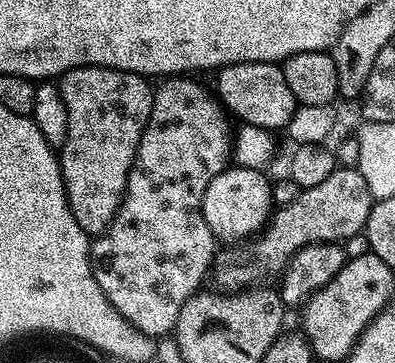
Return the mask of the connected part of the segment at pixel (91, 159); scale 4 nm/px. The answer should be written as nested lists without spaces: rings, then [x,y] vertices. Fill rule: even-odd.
[[[81,66],[75,70],[69,70],[67,74],[61,75],[57,88],[62,94],[64,108],[67,109],[67,138],[60,147],[60,165],[62,167],[62,187],[66,190],[67,204],[70,206],[71,214],[75,217],[76,223],[89,235],[97,236],[109,226],[118,211],[122,202],[122,196],[126,192],[126,177],[130,175],[130,167],[134,165],[134,159],[138,153],[138,141],[142,135],[143,128],[148,124],[148,116],[152,112],[152,100],[154,90],[149,86],[147,79],[141,74],[133,74],[127,70],[110,70],[106,66]]]

